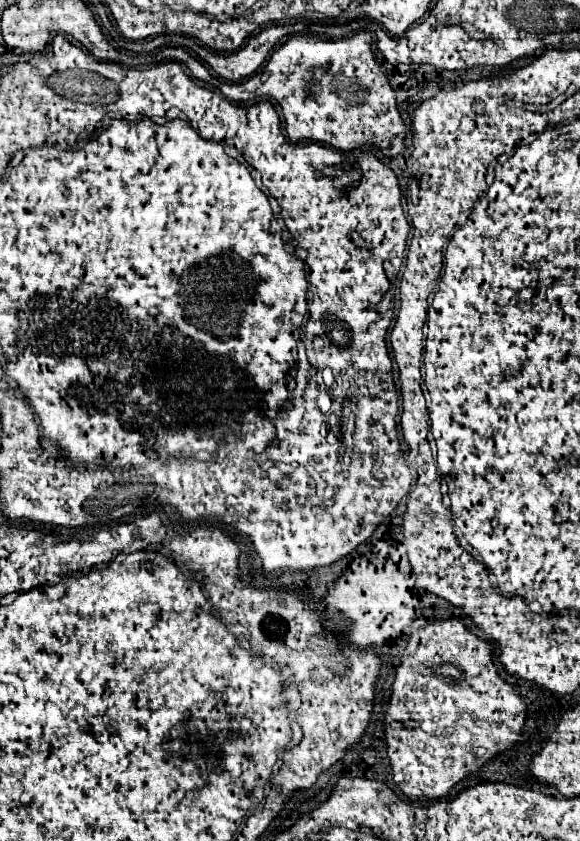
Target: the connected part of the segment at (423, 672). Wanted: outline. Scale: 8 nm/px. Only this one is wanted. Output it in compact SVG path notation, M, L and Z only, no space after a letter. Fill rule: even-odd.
M447 619L447 621L429 623L427 627L419 629L417 633L413 633L409 643L407 643L407 647L405 647L401 663L399 663L399 667L395 671L395 681L391 685L391 699L389 699L389 707L387 707L385 721L383 721L383 725L385 725L385 741L387 741L387 749L389 749L389 761L391 761L391 771L393 771L393 779L397 783L397 787L405 793L409 801L415 801L419 797L427 797L427 799L445 797L447 791L457 781L461 781L463 777L479 771L485 761L489 761L497 753L505 751L507 747L511 747L519 739L521 729L523 729L523 721L525 721L525 711L527 711L527 705L521 701L521 697L513 691L511 685L507 685L497 675L497 669L495 669L495 665L491 661L491 647L489 647L489 643L485 639L469 633L459 619ZM445 759L451 759L451 763L445 765Z

